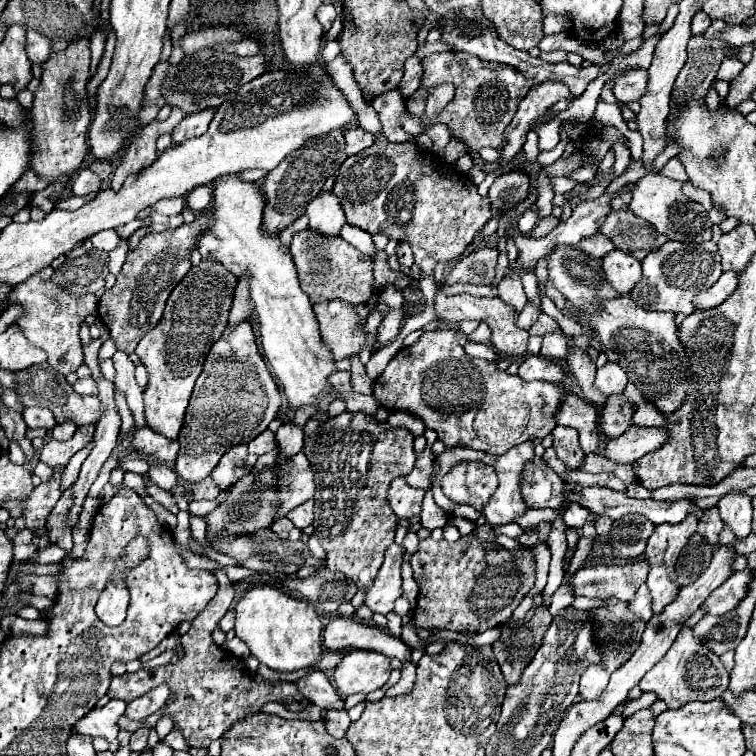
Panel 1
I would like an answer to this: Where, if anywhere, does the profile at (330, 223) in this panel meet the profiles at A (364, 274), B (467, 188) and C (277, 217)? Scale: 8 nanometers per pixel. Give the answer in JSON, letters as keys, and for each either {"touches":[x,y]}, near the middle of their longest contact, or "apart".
{"A":{"touches":[322,234]},"B":{"touches":[339,204]},"C":{"touches":[311,201]}}

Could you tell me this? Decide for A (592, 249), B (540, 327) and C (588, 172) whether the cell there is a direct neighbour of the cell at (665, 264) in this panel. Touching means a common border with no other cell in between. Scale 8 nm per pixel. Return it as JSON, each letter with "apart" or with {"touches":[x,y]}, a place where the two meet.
{"A":"apart","B":"apart","C":"apart"}

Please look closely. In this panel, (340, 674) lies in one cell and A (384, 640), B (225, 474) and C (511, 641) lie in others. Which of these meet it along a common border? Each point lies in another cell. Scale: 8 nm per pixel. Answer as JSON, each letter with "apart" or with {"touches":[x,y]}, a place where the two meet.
{"A":{"touches":[370,650]},"B":"apart","C":"apart"}

